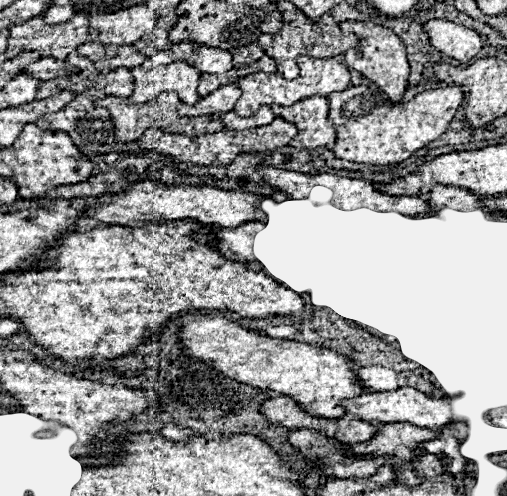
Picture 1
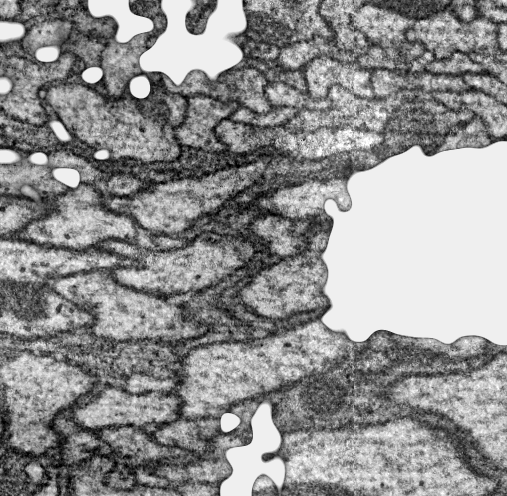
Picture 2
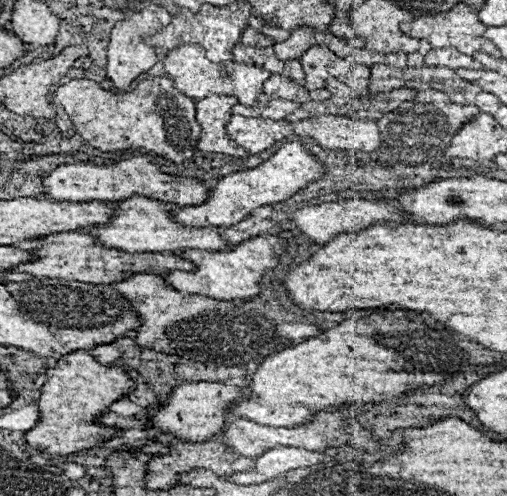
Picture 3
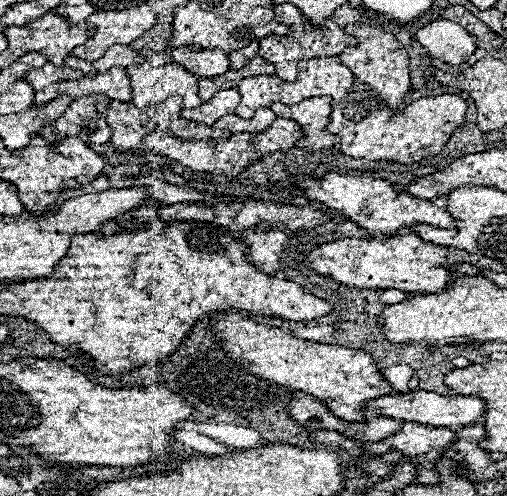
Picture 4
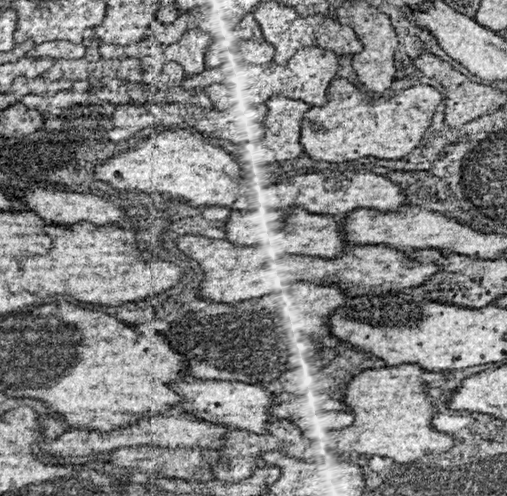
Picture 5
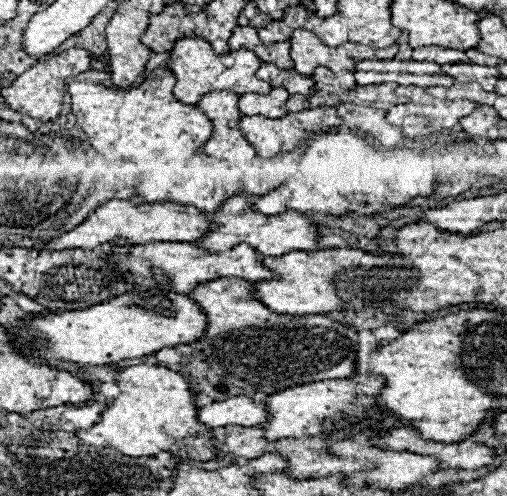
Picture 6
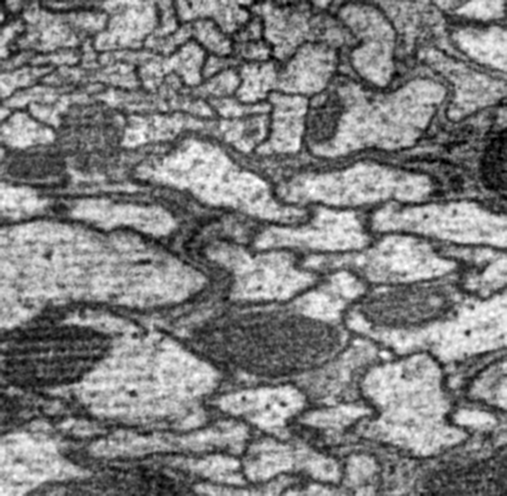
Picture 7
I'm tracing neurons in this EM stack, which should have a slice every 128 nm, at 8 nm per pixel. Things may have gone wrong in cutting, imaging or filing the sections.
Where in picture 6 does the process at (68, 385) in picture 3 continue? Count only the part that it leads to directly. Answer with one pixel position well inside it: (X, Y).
(156, 413)

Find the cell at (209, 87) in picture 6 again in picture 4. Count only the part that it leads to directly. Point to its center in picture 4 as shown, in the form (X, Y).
(324, 77)

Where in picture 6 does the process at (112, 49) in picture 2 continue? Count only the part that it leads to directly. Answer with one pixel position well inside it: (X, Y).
(128, 58)

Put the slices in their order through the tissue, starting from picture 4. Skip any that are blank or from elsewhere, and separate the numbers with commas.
4, 1, 2, 3, 7, 5, 6

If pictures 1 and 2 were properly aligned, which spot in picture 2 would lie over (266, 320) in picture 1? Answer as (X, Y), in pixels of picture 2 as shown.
(240, 320)

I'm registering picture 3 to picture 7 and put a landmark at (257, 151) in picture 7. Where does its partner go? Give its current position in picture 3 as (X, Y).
(249, 151)

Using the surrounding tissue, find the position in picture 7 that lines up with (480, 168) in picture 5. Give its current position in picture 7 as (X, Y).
(478, 162)

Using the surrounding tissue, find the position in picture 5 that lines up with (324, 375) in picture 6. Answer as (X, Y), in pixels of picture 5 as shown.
(188, 369)

